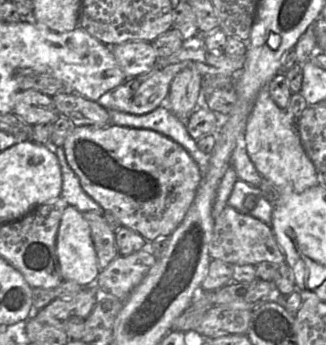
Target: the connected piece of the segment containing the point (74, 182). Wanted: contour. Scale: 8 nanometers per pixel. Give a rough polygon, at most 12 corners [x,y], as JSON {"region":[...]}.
{"region":[[54,147],[62,174],[61,196],[81,213],[103,216],[104,209],[82,189],[66,160]]}

